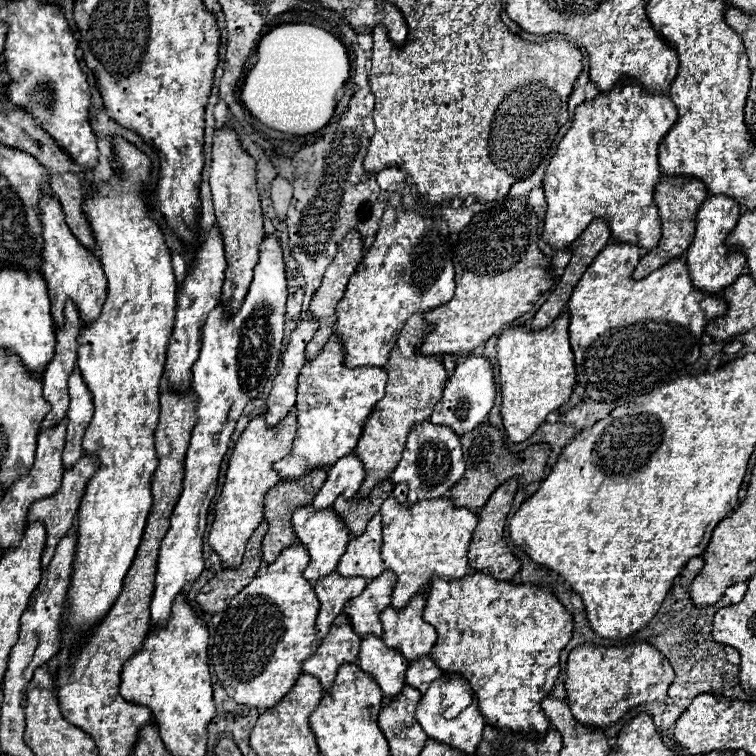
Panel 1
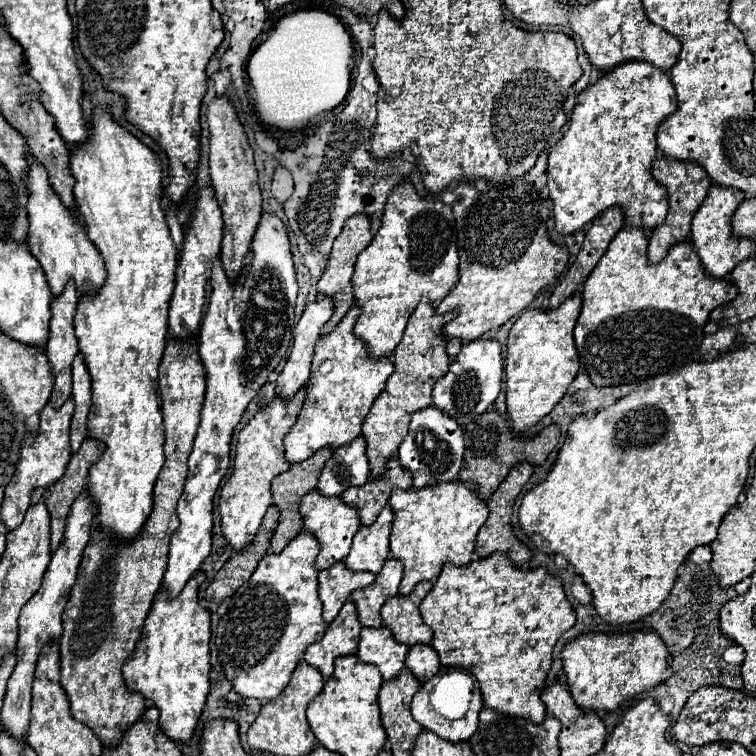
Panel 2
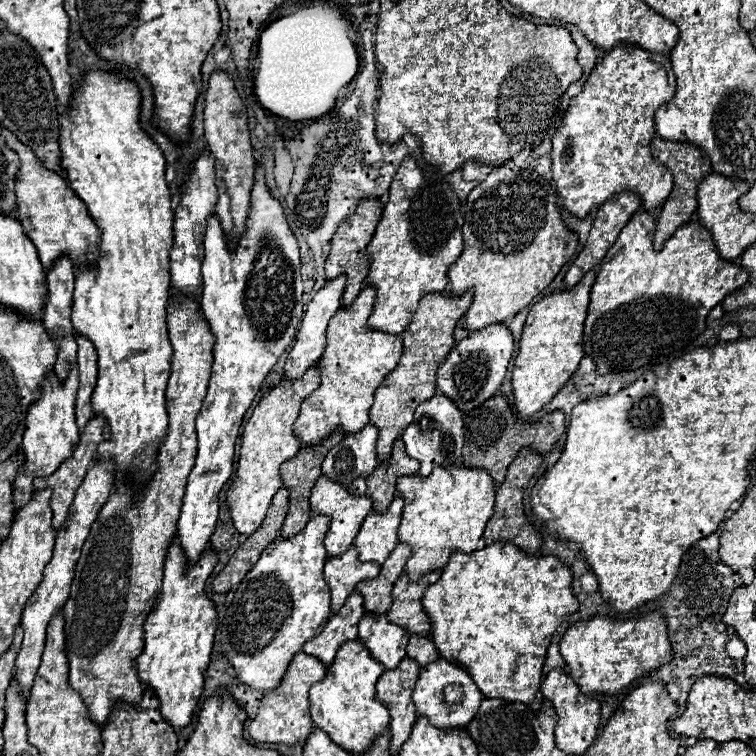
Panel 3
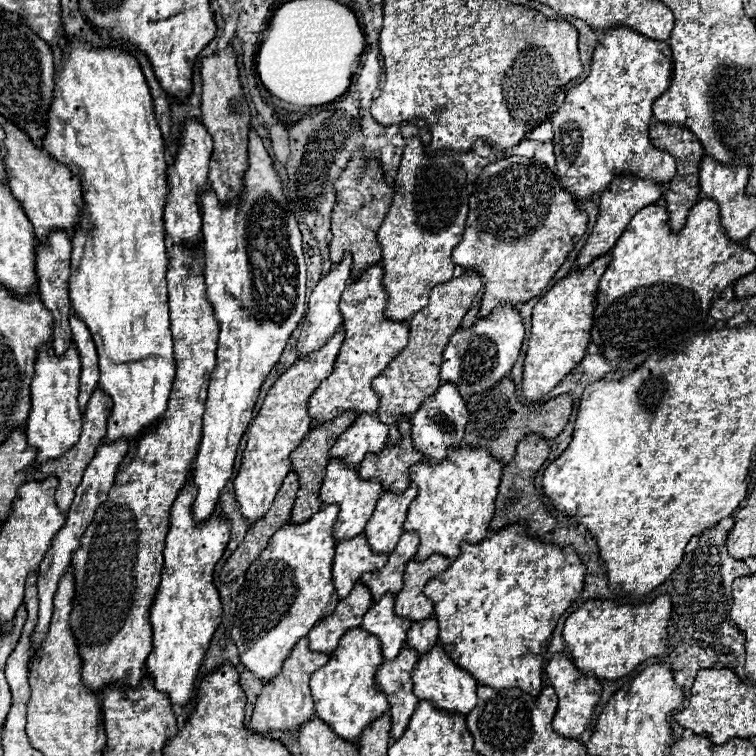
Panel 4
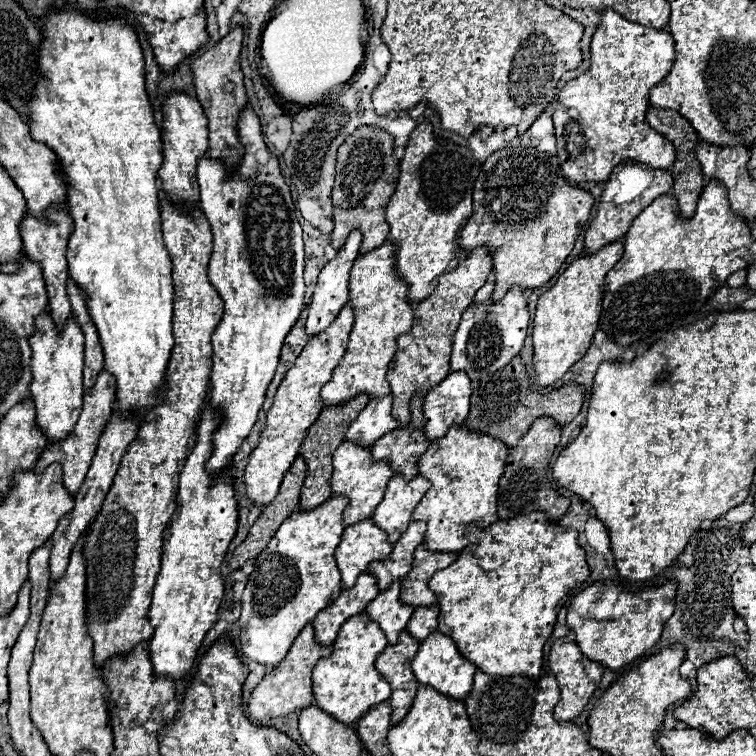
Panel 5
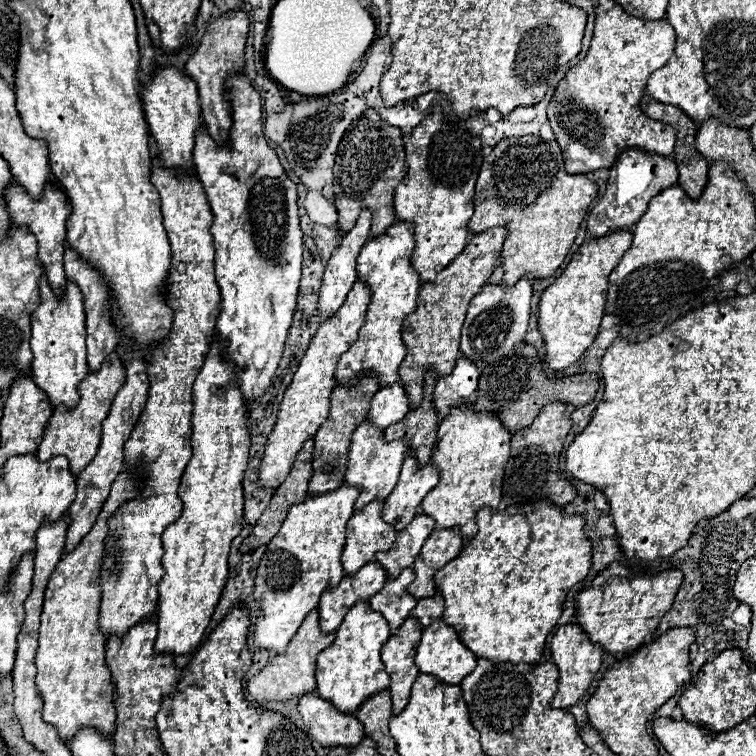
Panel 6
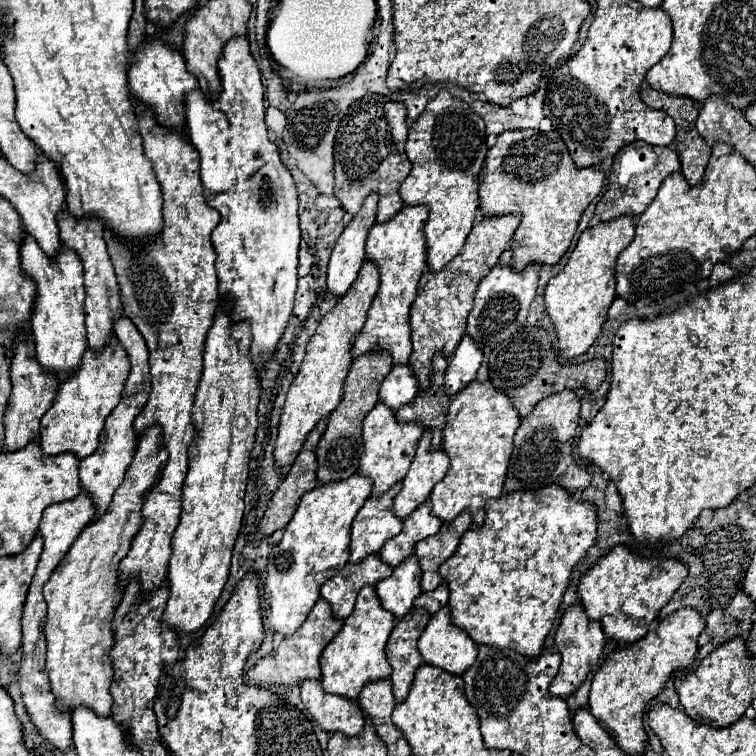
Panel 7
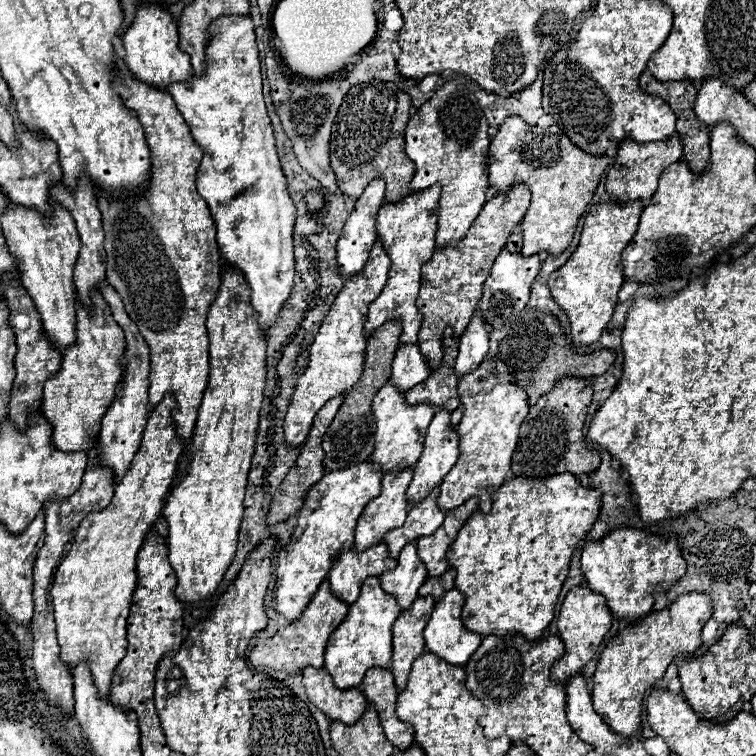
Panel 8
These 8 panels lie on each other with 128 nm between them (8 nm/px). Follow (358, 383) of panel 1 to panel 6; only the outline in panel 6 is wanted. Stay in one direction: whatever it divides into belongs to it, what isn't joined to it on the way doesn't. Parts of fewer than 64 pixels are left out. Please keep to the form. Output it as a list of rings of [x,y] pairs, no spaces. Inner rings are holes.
[[[394,222],[384,234],[368,240],[358,256],[358,278],[372,290],[372,300],[366,314],[366,324],[360,328],[358,340],[348,352],[340,356],[336,366],[336,384],[348,384],[358,380],[364,372],[376,372],[380,386],[390,386],[398,380],[398,368],[406,358],[406,346],[402,342],[402,322],[414,312],[420,276],[412,268],[414,252],[414,226],[410,222]]]

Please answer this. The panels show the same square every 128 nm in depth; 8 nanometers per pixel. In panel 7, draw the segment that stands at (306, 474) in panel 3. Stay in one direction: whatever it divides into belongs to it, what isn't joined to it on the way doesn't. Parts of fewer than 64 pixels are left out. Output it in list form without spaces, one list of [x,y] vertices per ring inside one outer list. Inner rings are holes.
[[[386,350],[368,352],[358,356],[352,362],[352,368],[348,372],[346,384],[344,384],[344,398],[338,404],[338,408],[330,414],[328,428],[318,444],[318,480],[320,482],[332,482],[332,480],[344,480],[346,476],[352,476],[358,470],[360,454],[362,454],[362,420],[372,410],[372,406],[378,402],[378,390],[386,374],[392,370],[392,358]]]

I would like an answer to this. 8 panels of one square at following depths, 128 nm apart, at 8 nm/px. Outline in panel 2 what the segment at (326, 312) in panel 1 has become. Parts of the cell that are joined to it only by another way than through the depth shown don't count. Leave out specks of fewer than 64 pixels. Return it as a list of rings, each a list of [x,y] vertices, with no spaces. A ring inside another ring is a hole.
[[[356,214],[352,218],[346,220],[342,234],[334,240],[330,258],[328,258],[328,266],[324,268],[324,274],[318,282],[318,294],[332,294],[334,298],[334,314],[332,318],[326,322],[326,326],[322,328],[322,334],[328,334],[330,330],[334,330],[334,326],[344,318],[344,314],[354,306],[354,292],[352,292],[352,272],[354,272],[354,264],[358,254],[370,244],[372,240],[372,232],[370,232],[370,218],[366,214]]]

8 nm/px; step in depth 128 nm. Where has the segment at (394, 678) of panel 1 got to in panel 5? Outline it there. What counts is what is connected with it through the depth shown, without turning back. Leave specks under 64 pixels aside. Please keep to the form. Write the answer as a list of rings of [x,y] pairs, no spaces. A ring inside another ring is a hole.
[[[398,578],[392,582],[392,586],[384,592],[380,592],[372,602],[366,606],[366,614],[380,624],[384,630],[388,644],[394,646],[398,640],[398,634],[406,628],[410,614],[414,612],[414,606],[400,602],[400,586],[404,578]]]

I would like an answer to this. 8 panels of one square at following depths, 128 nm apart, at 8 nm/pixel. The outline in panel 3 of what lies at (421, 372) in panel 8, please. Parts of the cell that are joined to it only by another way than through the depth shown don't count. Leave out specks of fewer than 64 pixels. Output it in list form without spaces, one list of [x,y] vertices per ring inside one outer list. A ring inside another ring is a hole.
[[[372,424],[344,436],[344,440],[326,454],[322,462],[322,474],[344,486],[352,484],[358,476],[370,474],[370,470],[378,466],[376,442],[378,428]]]

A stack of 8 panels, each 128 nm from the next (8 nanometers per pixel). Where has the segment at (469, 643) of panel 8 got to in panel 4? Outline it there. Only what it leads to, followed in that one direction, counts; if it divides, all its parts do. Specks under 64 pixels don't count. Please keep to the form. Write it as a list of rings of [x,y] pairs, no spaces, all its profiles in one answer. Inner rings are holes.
[[[440,642],[420,656],[418,664],[412,670],[412,682],[414,682],[414,694],[420,700],[430,700],[440,710],[454,714],[468,714],[476,706],[476,680],[466,670],[454,664],[454,660],[448,656],[448,652]]]

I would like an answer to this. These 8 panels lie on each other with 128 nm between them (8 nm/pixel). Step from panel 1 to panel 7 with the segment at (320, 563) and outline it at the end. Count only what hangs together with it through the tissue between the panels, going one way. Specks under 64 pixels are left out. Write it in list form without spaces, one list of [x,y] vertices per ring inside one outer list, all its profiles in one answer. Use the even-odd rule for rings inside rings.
[[[378,402],[368,412],[368,416],[364,418],[364,430],[362,430],[364,452],[362,452],[362,458],[360,458],[358,472],[362,476],[368,476],[368,478],[374,480],[372,496],[384,494],[386,490],[390,490],[390,486],[404,480],[404,476],[408,474],[410,464],[414,460],[416,444],[422,438],[422,432],[424,432],[424,428],[418,422],[406,422],[406,424],[398,422],[394,412],[384,402]]]

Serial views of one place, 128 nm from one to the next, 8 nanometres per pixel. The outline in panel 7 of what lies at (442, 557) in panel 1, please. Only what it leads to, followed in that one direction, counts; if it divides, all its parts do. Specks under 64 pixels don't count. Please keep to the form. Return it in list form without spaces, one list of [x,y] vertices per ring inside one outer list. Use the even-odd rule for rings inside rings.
[[[490,378],[474,380],[462,388],[450,402],[448,424],[442,438],[442,448],[450,456],[450,472],[438,482],[430,494],[432,514],[442,522],[454,520],[462,510],[470,510],[474,524],[484,522],[486,500],[502,496],[506,470],[512,456],[512,438],[520,426],[520,414],[508,394],[494,390]]]

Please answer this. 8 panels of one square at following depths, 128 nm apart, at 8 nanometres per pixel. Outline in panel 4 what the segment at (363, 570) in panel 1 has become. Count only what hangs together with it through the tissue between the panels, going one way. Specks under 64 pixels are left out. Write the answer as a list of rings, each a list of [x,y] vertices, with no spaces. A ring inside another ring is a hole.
[[[410,484],[402,494],[384,492],[376,504],[374,514],[366,524],[366,538],[374,552],[390,552],[404,532],[404,520],[412,498],[418,496],[418,486]]]

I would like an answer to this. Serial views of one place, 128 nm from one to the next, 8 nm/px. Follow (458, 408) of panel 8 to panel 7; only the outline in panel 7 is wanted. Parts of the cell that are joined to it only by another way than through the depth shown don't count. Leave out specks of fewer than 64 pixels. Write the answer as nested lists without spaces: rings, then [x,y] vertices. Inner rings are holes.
[[[442,352],[434,354],[432,360],[434,374],[428,390],[420,390],[412,402],[402,406],[396,412],[396,418],[400,422],[422,422],[424,428],[432,430],[432,450],[440,448],[442,444],[442,430],[446,426],[446,416],[448,416],[448,406],[450,406],[450,396],[444,390],[444,374],[448,360],[444,358]]]

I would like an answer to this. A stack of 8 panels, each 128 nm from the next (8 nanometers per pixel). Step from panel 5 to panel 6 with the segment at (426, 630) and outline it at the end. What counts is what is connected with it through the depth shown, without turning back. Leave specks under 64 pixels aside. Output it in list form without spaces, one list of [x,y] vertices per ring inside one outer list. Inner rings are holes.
[[[436,592],[432,598],[418,600],[418,606],[412,610],[410,616],[418,618],[422,626],[430,626],[434,620],[438,620],[444,612],[444,598],[440,592]]]

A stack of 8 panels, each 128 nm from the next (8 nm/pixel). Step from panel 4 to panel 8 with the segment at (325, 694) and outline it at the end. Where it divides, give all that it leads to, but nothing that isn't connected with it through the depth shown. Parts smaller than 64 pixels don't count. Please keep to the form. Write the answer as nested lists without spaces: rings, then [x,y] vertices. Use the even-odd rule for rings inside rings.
[[[370,576],[364,580],[362,592],[354,604],[350,604],[348,616],[334,630],[328,640],[324,666],[332,674],[336,688],[356,688],[362,684],[362,678],[368,668],[380,666],[386,668],[392,662],[392,624],[398,618],[402,608],[398,606],[392,594],[386,594],[380,586],[378,576]]]

